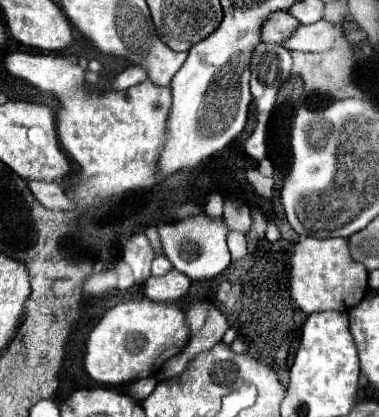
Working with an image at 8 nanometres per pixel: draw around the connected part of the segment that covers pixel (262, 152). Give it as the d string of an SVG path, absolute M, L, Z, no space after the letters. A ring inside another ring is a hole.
M257 125L253 135L245 141L245 151L251 159L263 161L267 157L267 143L265 143L265 125Z

